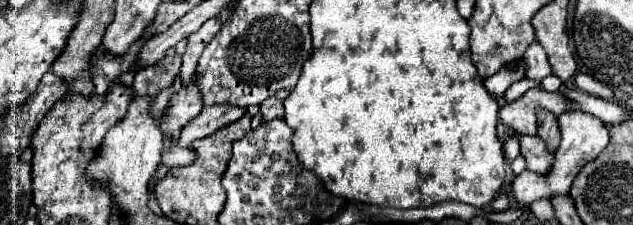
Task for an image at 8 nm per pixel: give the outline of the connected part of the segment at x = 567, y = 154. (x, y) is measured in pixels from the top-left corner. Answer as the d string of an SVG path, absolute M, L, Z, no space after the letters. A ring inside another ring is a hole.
M570 110L564 116L560 116L558 122L560 122L560 132L562 132L562 142L560 142L560 146L554 154L554 162L552 162L550 172L536 174L536 172L524 170L522 174L518 174L512 180L510 194L514 196L518 206L530 206L532 202L542 200L542 198L552 200L554 196L568 196L570 186L572 186L576 174L580 172L580 168L586 162L594 160L608 144L608 130L606 130L604 122L598 120L592 114L586 114L586 112L580 112L580 110Z

